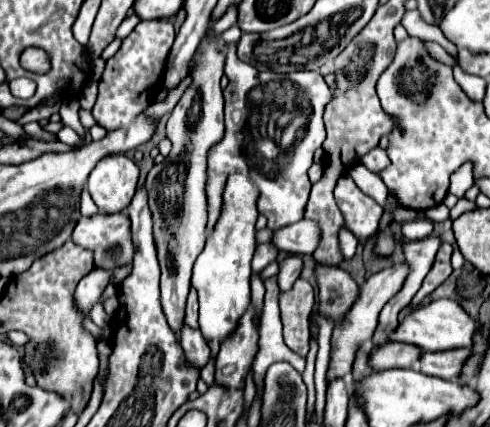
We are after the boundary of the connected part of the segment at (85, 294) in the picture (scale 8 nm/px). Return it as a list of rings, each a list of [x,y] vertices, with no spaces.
[[[94,269],[78,283],[74,293],[74,303],[78,305],[80,313],[88,315],[88,309],[92,309],[92,305],[102,297],[108,281],[110,273],[106,269]]]

